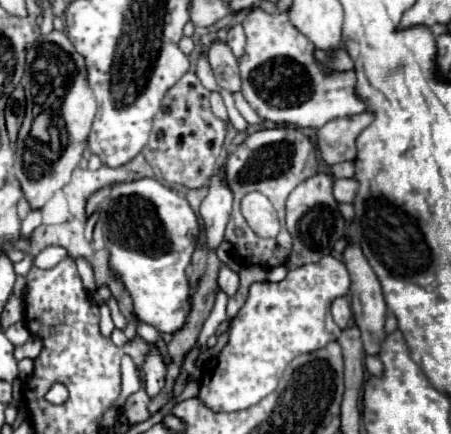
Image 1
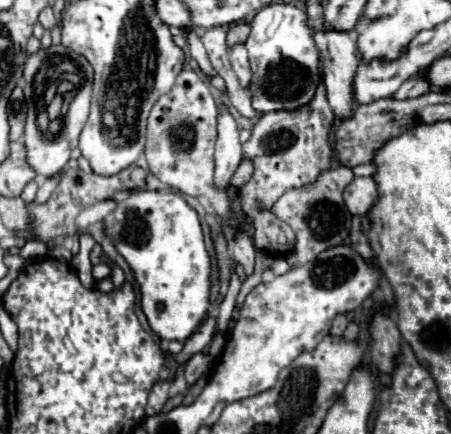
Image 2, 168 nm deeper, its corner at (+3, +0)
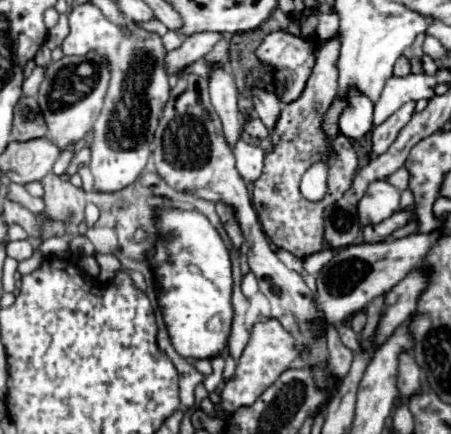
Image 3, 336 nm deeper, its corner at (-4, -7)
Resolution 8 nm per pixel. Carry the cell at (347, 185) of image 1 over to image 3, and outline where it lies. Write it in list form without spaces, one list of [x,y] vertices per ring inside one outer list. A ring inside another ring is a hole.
[[[375,181],[359,201],[361,225],[377,225],[399,209],[401,193],[387,181]]]

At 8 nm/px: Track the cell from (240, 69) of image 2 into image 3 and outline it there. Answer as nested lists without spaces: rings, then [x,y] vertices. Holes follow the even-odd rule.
[[[255,91],[255,115],[265,123],[265,127],[271,131],[279,119],[279,113],[281,113],[281,107],[279,107],[279,101],[275,97],[275,93],[271,91]]]

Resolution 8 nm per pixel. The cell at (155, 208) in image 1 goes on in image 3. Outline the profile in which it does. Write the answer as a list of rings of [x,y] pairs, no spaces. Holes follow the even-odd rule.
[[[169,207],[157,213],[157,221],[169,253],[169,259],[161,263],[155,273],[163,287],[159,305],[163,307],[171,343],[175,351],[187,359],[219,357],[227,351],[229,329],[233,323],[233,273],[229,249],[209,219],[197,211]]]

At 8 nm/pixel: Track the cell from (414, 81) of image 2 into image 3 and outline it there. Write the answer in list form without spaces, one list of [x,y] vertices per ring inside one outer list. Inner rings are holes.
[[[405,103],[399,111],[395,111],[387,121],[383,121],[379,127],[371,131],[371,153],[377,157],[389,149],[389,145],[395,141],[399,131],[409,123],[413,115],[415,103]]]

